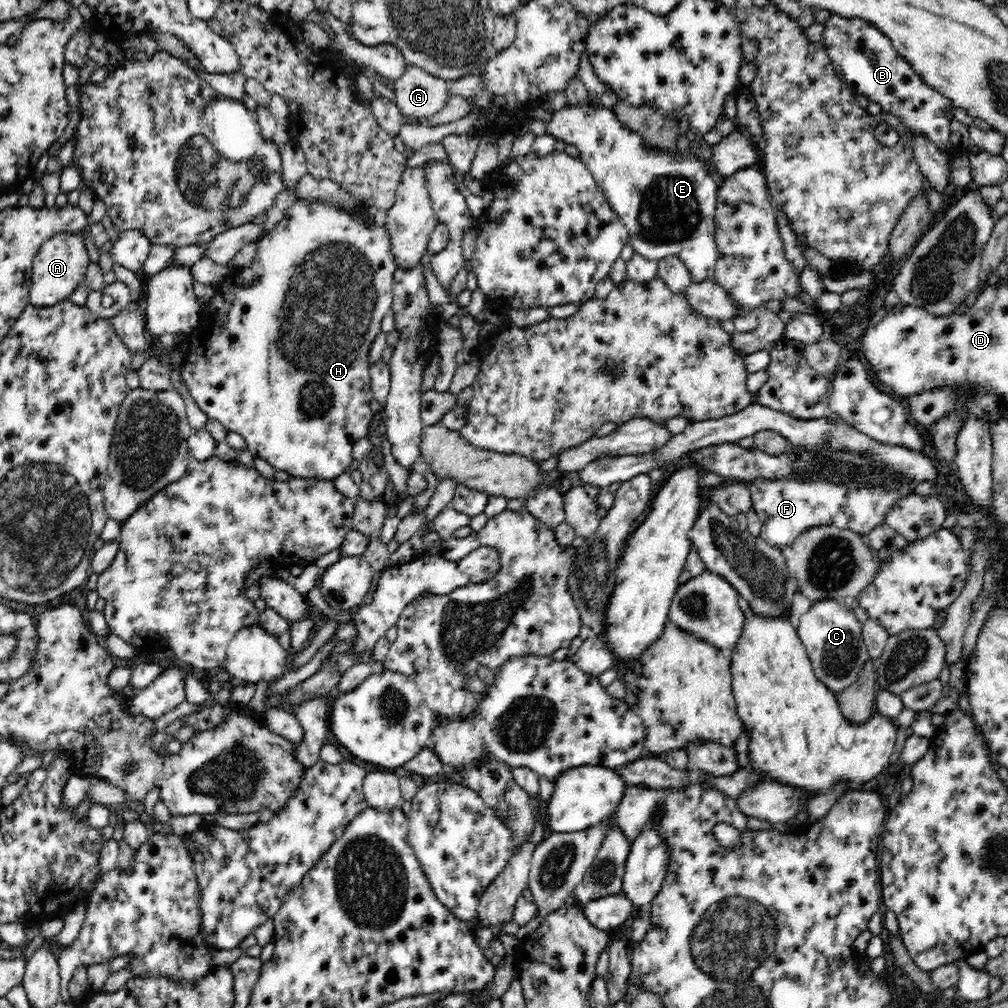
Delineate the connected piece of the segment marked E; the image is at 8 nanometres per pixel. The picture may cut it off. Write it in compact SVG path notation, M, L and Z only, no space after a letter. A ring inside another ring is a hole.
M590 103L584 106L567 106L558 110L548 123L547 133L574 145L580 153L580 160L592 173L598 189L610 203L612 210L620 217L628 229L635 253L647 260L663 260L670 256L677 257L690 271L693 282L702 282L713 278L716 261L719 260L716 245L716 221L714 218L717 193L716 182L709 167L704 162L702 151L697 150L687 156L665 154L660 150L649 150L643 139L628 127L623 126L610 108L595 108Z

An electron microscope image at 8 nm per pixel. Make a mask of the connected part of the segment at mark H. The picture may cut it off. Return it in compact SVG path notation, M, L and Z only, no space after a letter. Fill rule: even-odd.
M308 199L295 202L285 210L284 217L277 225L257 242L255 259L249 264L256 276L252 278L232 276L232 280L228 280L228 288L226 288L226 280L214 287L214 295L208 302L210 310L201 308L200 326L189 333L187 338L186 352L181 364L181 379L200 410L206 413L208 418L220 422L227 432L239 434L247 450L254 456L266 460L275 470L282 470L292 477L336 480L340 474L346 473L352 464L354 460L352 448L355 442L369 436L370 421L375 413L370 409L373 394L368 356L372 342L381 332L380 323L391 310L393 276L398 263L391 252L391 237L382 219L382 211L375 211L370 207L368 209L370 213L377 213L380 217L374 221L364 211L357 213L344 211L338 203ZM236 280L250 288L232 288Z

